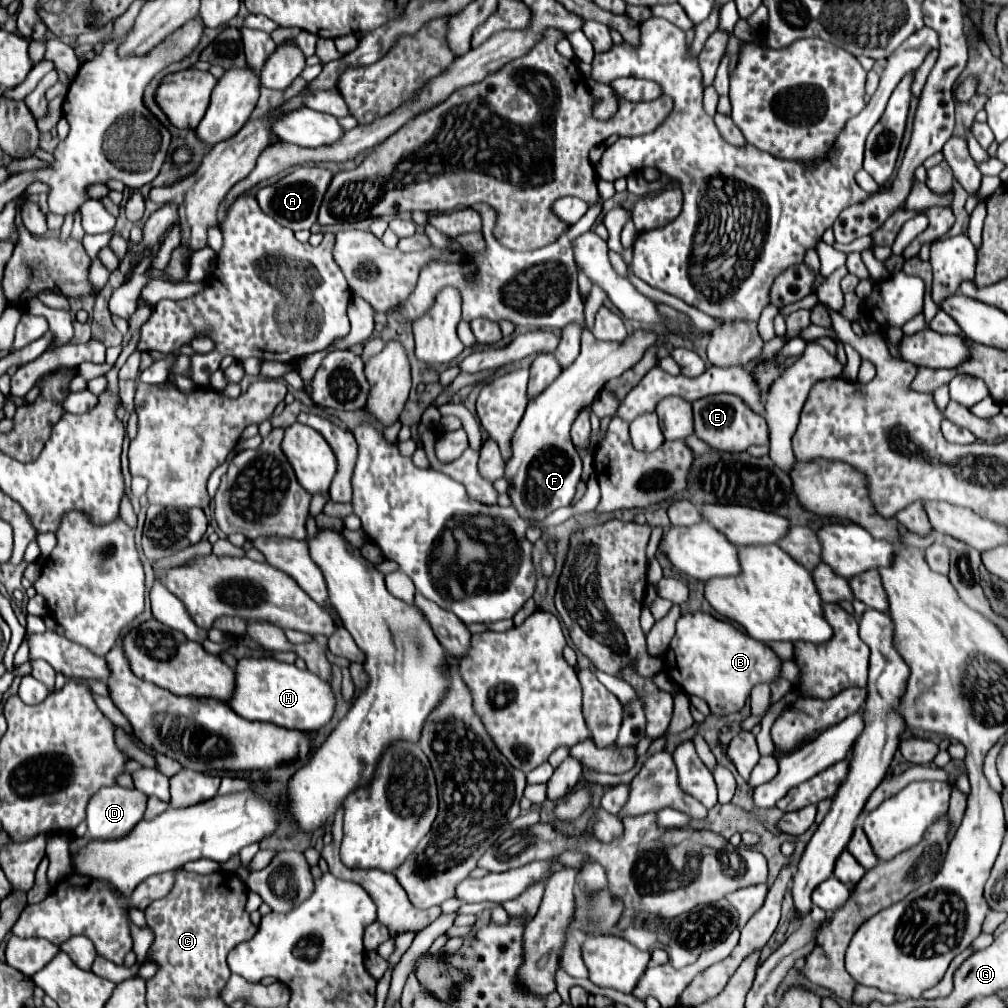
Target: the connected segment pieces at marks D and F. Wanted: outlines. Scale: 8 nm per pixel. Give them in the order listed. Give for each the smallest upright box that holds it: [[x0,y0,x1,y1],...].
[[86,785,146,841],[506,331,656,521]]

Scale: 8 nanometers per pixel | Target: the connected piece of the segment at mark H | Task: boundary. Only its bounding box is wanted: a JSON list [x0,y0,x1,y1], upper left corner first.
[230,657,336,731]

